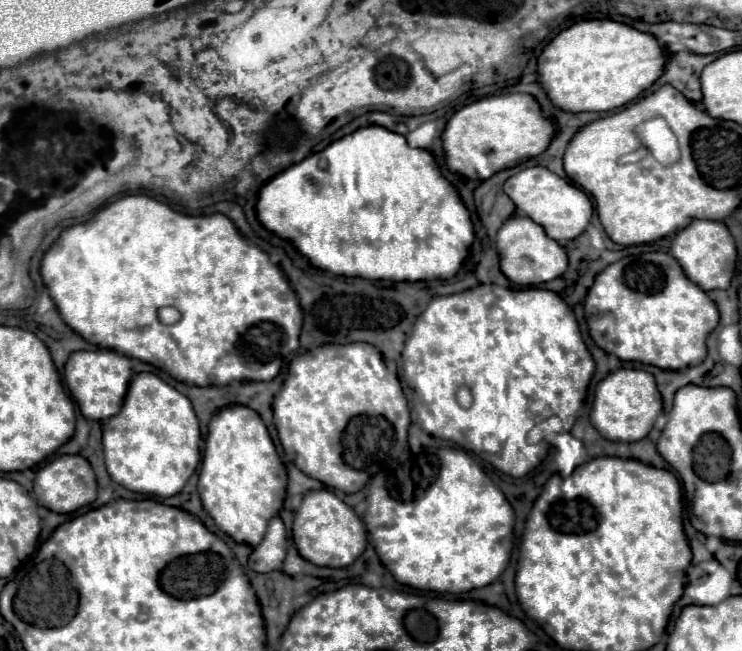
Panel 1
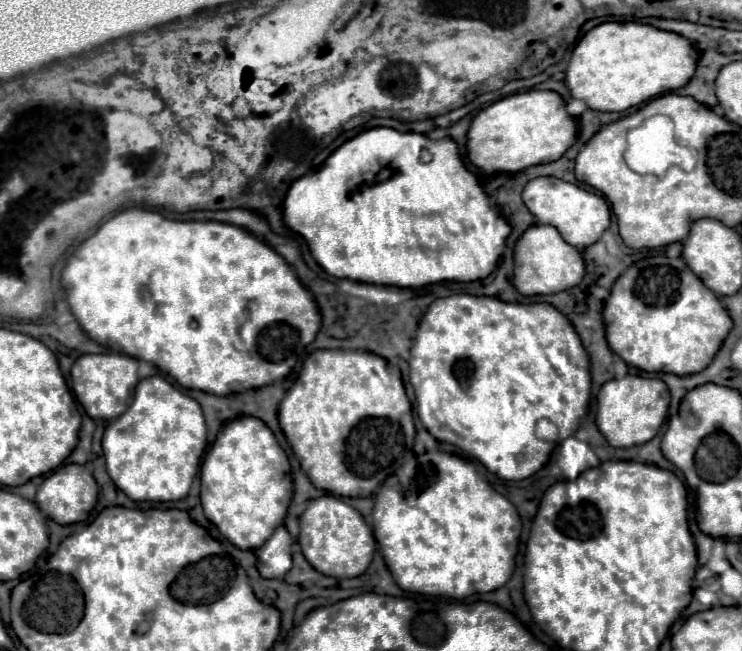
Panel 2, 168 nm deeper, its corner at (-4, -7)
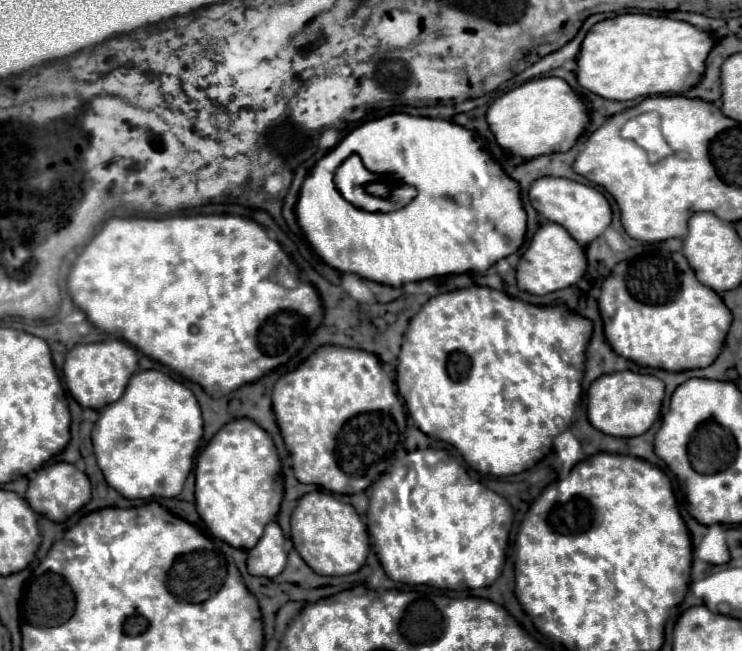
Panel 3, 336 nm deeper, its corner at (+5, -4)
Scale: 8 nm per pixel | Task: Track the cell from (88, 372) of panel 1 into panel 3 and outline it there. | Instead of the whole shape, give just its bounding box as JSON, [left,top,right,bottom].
[63,339,137,409]

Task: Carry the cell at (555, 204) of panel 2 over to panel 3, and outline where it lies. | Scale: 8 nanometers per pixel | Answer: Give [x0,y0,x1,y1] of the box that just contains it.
[529,177,611,245]

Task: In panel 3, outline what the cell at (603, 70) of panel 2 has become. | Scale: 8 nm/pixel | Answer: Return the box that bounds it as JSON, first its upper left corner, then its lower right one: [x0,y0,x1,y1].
[575,13,715,101]

